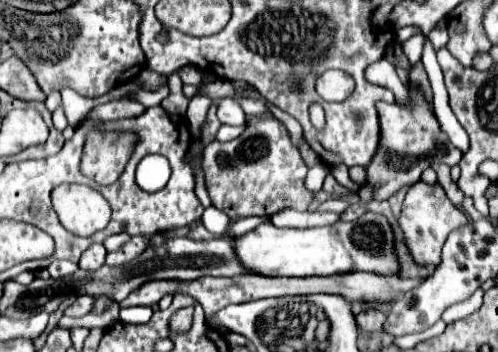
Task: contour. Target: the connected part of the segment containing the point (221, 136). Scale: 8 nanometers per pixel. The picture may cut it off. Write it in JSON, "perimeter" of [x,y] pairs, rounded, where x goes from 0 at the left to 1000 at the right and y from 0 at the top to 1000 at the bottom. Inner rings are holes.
{"perimeter":[[[444,355],[444,366],[440,366],[436,384],[432,384],[432,401],[440,401],[440,406],[448,406],[448,401],[464,401],[464,395],[472,395],[476,384],[484,384],[484,372],[488,372],[488,361]]]}

